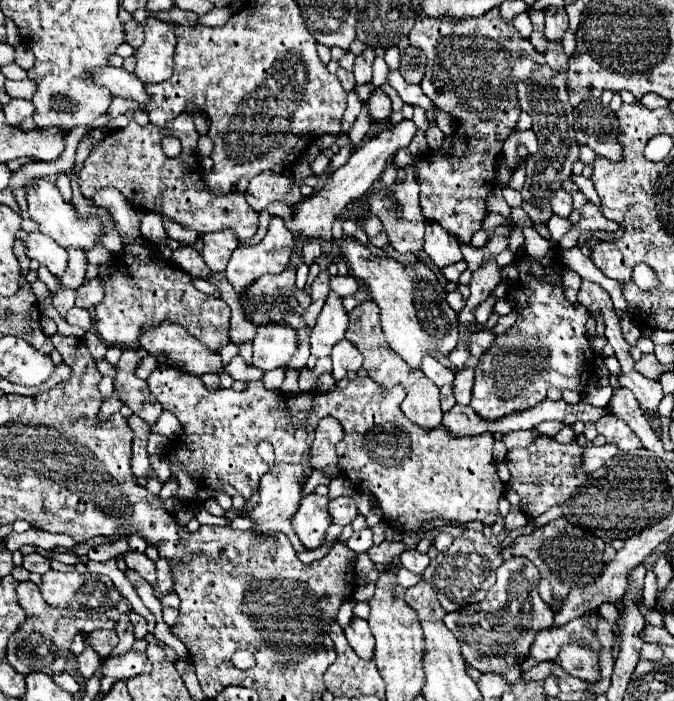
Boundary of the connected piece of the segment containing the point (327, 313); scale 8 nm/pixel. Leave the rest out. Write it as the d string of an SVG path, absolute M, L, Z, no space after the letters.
M331 291L311 331L311 355L327 357L333 345L345 337L347 327L349 327L349 317L341 305L341 297Z

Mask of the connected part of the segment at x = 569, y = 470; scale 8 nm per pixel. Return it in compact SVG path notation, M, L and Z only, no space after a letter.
M539 437L531 447L515 449L507 453L507 465L511 471L509 485L517 491L521 497L521 511L531 517L543 515L549 507L565 503L575 489L579 489L579 483L587 479L583 471L579 471L579 457L583 453L583 447L579 447L577 441L569 445L557 443L553 437Z

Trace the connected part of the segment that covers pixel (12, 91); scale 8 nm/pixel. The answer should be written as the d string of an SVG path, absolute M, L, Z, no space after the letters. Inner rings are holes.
M23 79L23 81L5 81L5 89L11 97L19 99L31 99L35 93L35 81Z

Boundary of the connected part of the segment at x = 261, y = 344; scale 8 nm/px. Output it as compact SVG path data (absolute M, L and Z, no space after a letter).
M265 323L253 339L253 367L263 371L277 369L289 363L297 351L297 335L289 325Z

